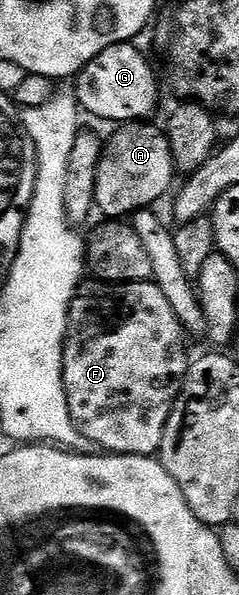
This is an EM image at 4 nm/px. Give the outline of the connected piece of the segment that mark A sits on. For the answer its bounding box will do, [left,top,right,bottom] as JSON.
[95,121,177,221]

